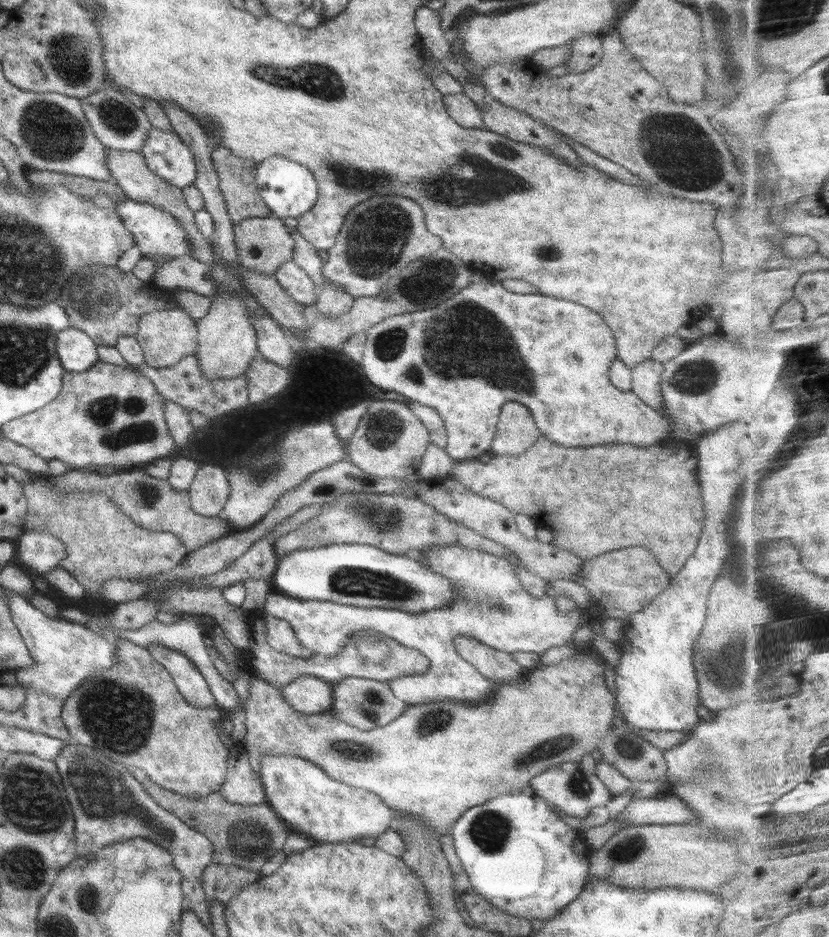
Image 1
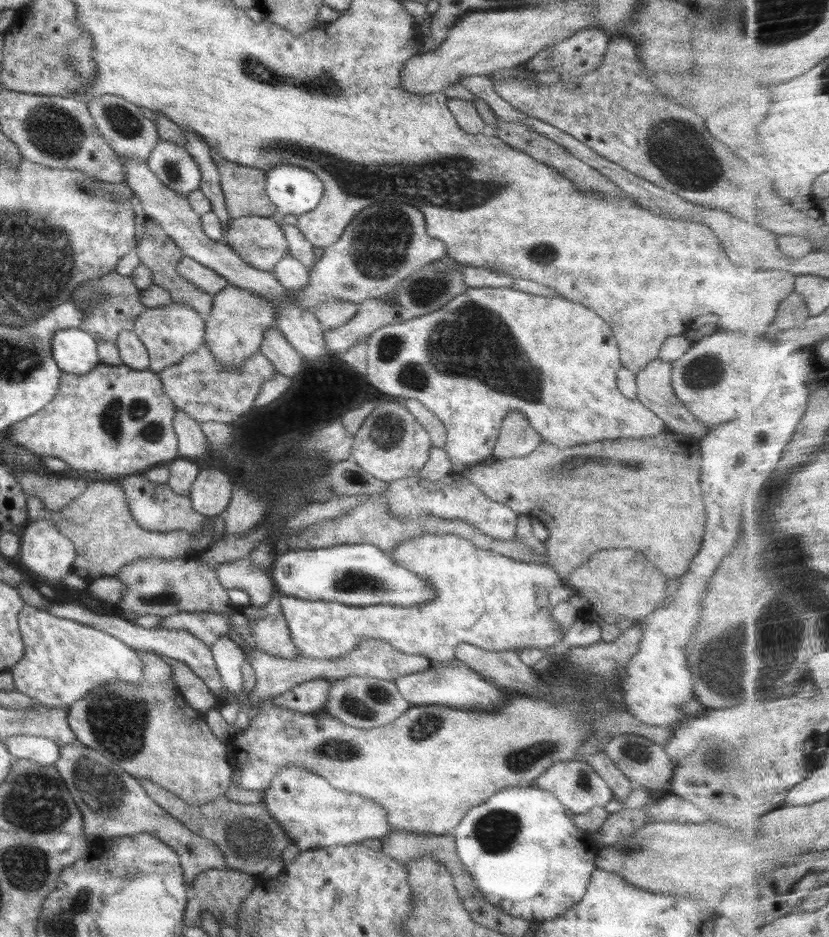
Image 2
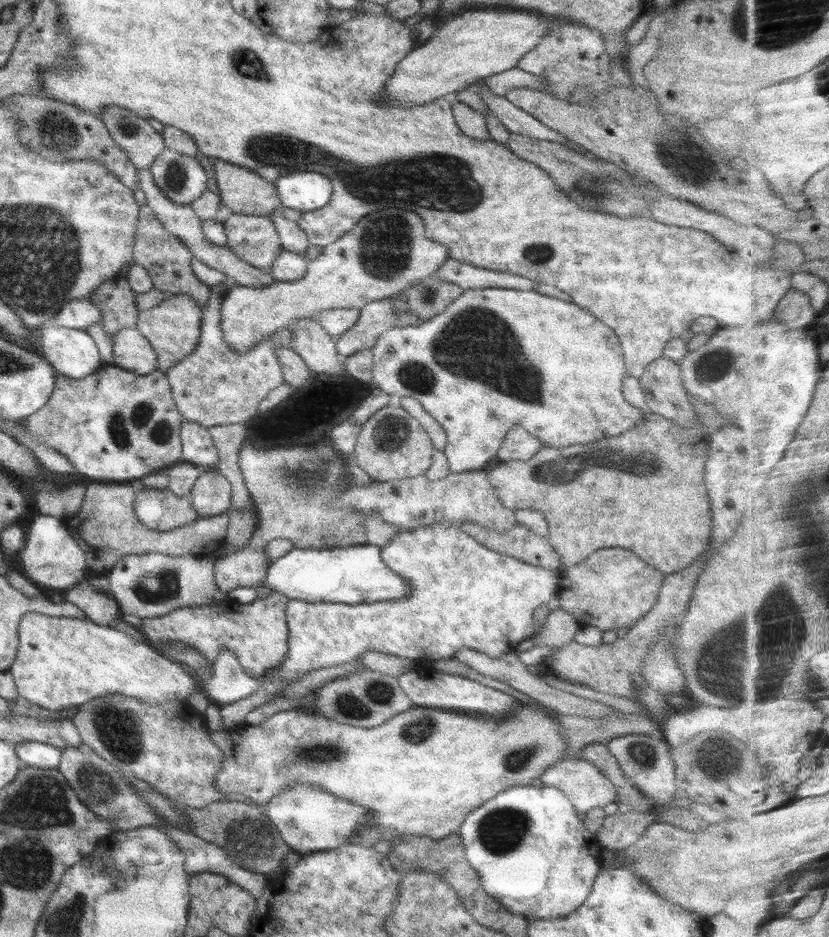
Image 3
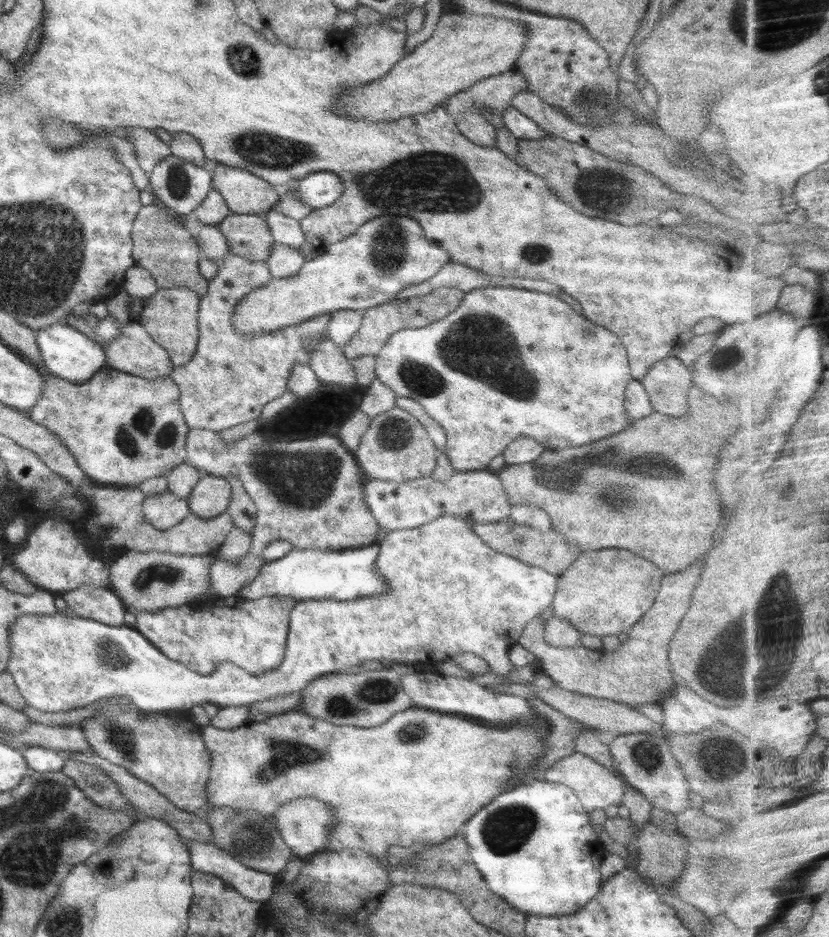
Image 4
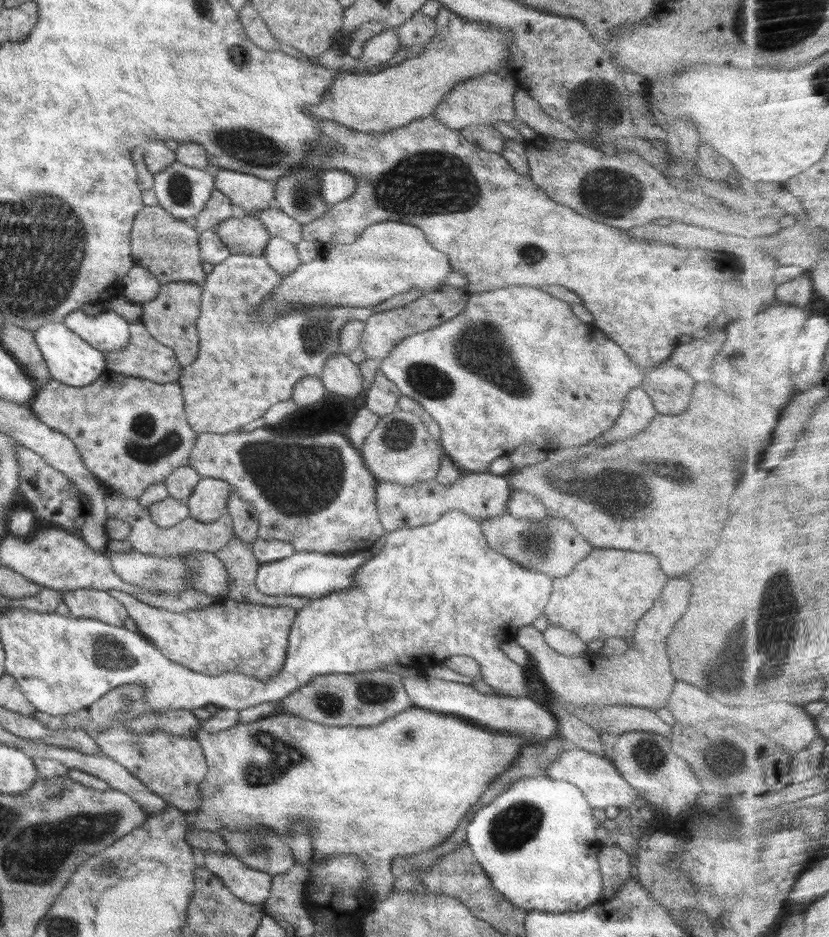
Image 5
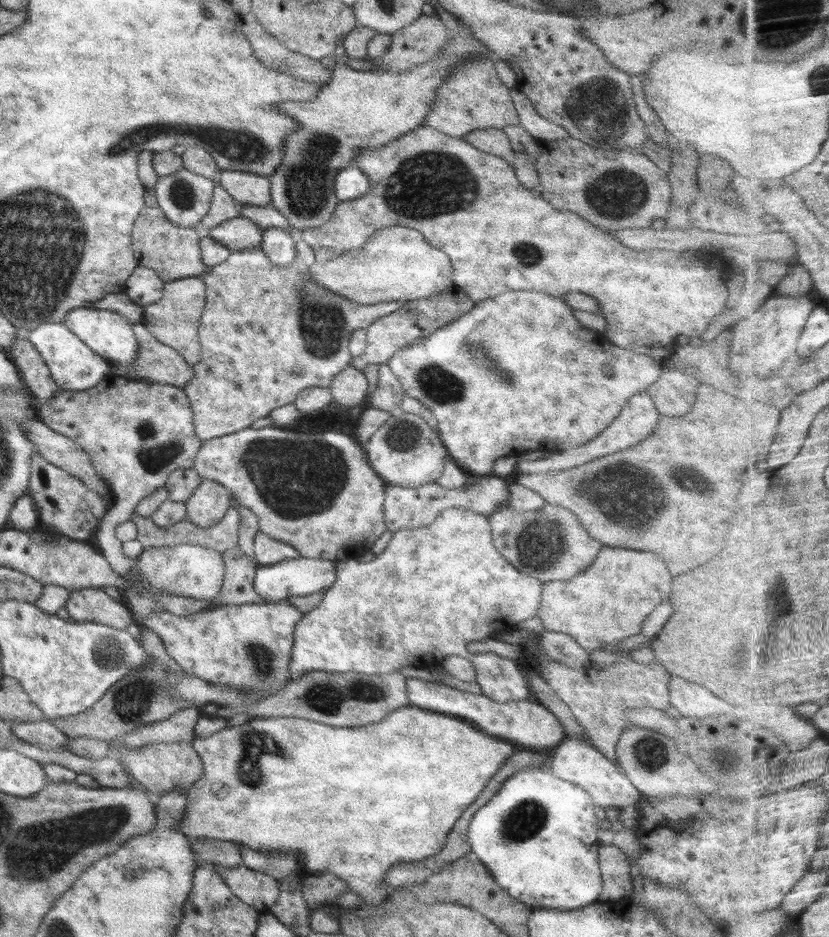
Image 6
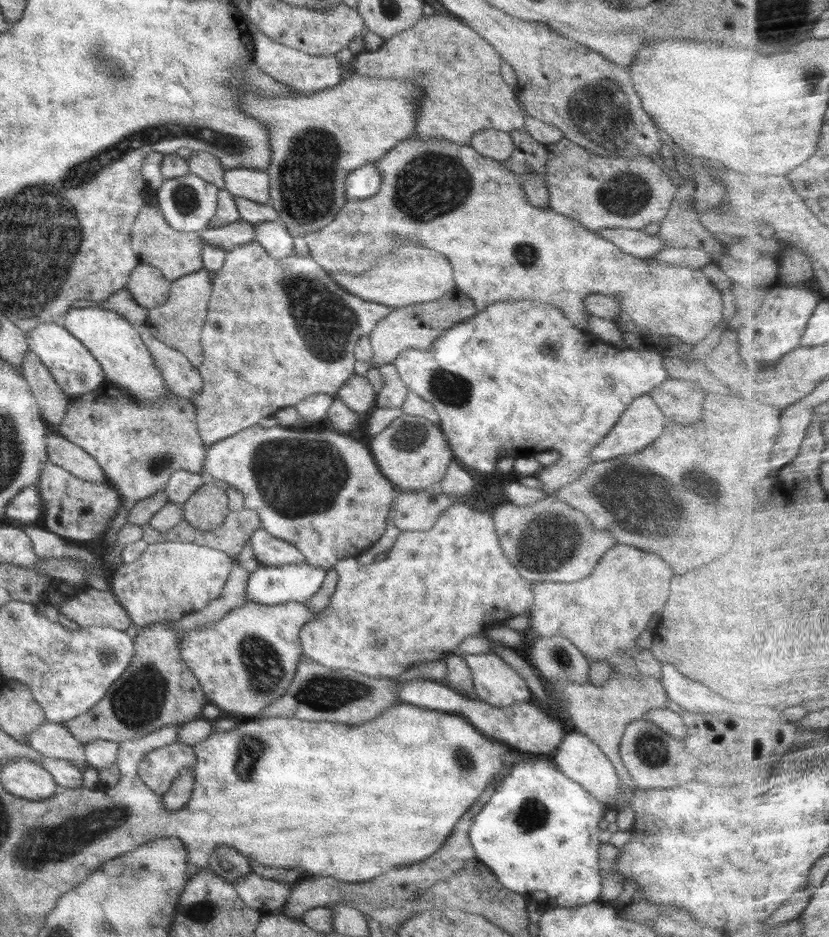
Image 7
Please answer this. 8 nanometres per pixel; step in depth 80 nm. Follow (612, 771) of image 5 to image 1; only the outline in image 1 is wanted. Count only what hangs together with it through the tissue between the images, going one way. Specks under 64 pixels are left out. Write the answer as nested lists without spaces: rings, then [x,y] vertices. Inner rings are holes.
[[[563,762],[550,767],[531,780],[529,790],[544,797],[550,806],[558,806],[559,810],[563,810],[567,815],[583,819],[588,816],[592,808],[605,807],[612,798],[604,783],[596,775],[583,770],[580,762]]]

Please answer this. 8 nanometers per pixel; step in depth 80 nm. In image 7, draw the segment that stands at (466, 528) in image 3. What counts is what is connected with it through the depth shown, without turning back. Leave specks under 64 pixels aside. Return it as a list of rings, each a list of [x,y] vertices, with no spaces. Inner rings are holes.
[[[552,495],[527,507],[504,502],[495,505],[491,515],[505,557],[528,581],[578,582],[590,576],[598,560],[617,544],[608,532],[596,532],[587,516]]]

